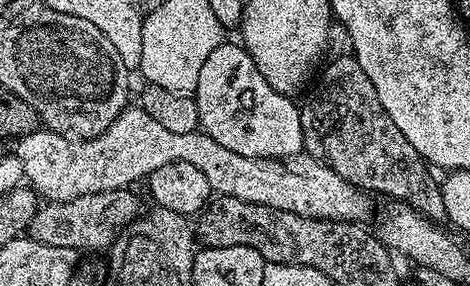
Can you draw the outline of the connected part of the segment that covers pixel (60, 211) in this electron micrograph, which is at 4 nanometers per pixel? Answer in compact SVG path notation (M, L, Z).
M117 188L111 192L84 194L78 198L43 203L30 223L29 239L44 242L44 246L60 246L75 250L109 249L122 229L137 220L140 215L138 200L132 193L130 188Z

